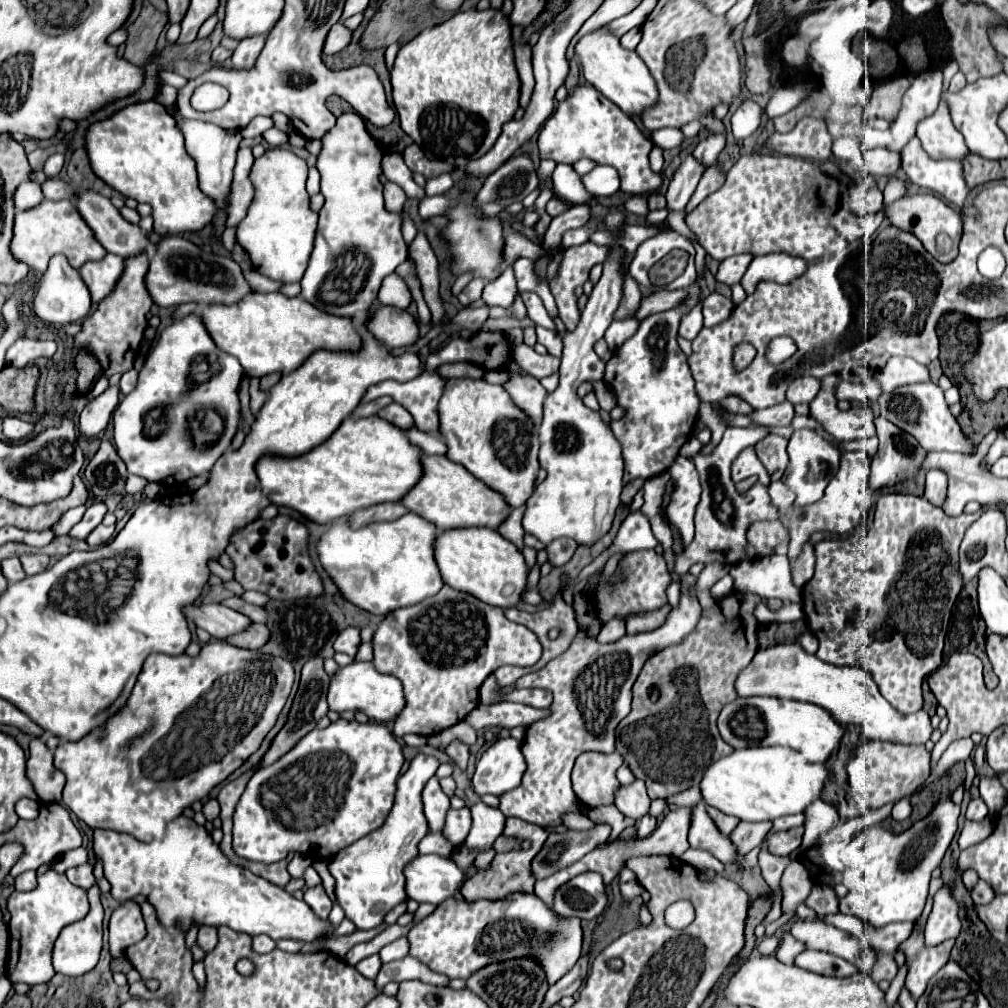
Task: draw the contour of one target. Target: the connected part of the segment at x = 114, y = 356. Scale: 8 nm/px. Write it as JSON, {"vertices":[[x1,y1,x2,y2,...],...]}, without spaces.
{"vertices":[[145,254,129,258,125,274,115,286,113,294,99,304,99,308,85,318,83,330,75,336,75,352,81,346,89,346,101,362,103,376,113,376,117,372,127,372,133,368,133,362,141,348,143,332,147,328,147,312,153,306,153,298,145,290,145,270,149,270,149,258]]}

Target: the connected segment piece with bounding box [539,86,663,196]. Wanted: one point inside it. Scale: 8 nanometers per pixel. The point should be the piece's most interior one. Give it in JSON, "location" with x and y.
{"location":[586,125]}

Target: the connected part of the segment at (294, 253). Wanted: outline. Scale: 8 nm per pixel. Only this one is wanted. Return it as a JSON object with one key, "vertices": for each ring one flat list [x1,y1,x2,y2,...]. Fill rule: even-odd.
{"vertices":[[267,150,255,160,251,182,255,188,253,202,247,216,237,226,237,240,249,252,255,270,271,280,285,284,301,282,309,254,313,252,317,214,309,208,309,194,305,190,307,164,291,150],[275,184,275,186,273,186]]}

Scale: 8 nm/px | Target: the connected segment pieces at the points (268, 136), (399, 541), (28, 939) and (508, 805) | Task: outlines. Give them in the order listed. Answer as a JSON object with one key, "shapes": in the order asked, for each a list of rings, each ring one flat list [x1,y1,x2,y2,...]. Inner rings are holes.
{"shapes":[[[269,128,267,132,263,132,263,138,267,140,269,146,285,146,289,144,289,136,277,128]],[[413,512,399,520,377,522,359,530,351,530,339,520,323,534,317,550,323,568,349,602,371,614,387,614,423,602,445,586,435,562,437,534,437,526,417,518]],[[55,870,45,872,39,876,39,886,31,892,13,892,7,902,7,910,11,914,9,922,9,964,7,964,7,978,11,982,25,982,45,984,55,976,51,958,53,958,53,944,59,932,89,912,87,892,79,886,73,886,65,874]],[[681,594,679,608,673,608,665,624,653,632,623,636,613,644,599,644,595,638,577,634,567,652,553,658,545,668,531,672,515,682,515,688,545,688,553,692,551,716,529,726,523,740,523,756,527,770,517,788,501,796,499,810,533,822,541,828,557,828,569,812,581,812,579,800,571,790,571,768,575,758,587,750,613,752,615,728,631,710,631,686,641,666,659,650,683,642,695,630,701,618,701,606,693,598]]]}

